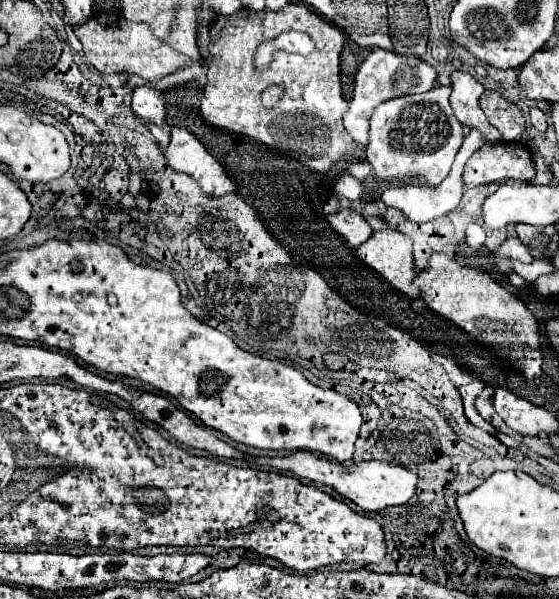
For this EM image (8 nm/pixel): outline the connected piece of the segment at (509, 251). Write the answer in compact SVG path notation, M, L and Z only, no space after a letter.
M507 238L507 240L499 246L499 254L501 254L501 258L507 258L507 260L533 262L531 252L521 244L519 238Z

